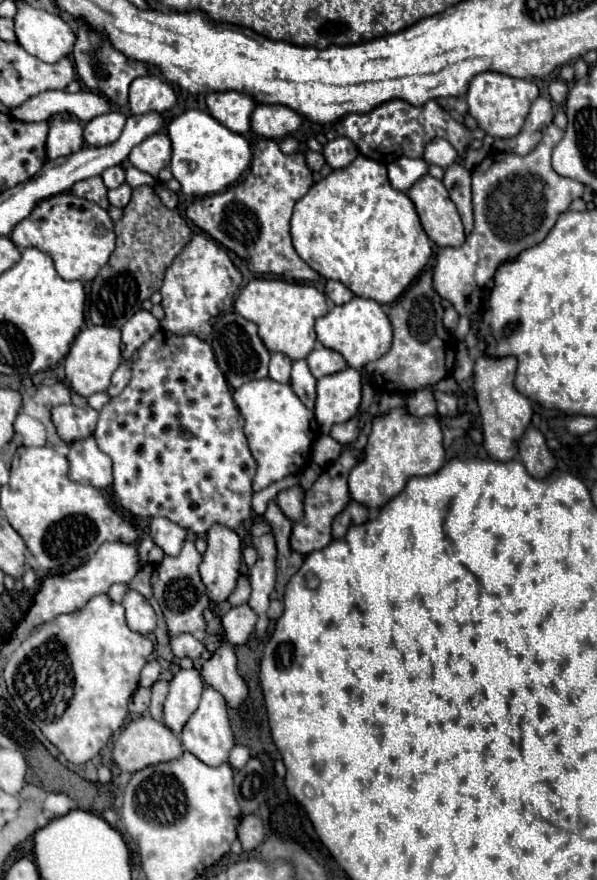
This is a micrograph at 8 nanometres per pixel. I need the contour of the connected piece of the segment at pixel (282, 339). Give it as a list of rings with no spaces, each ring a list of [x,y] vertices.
[[[252,279],[234,303],[236,313],[258,325],[260,339],[270,353],[284,353],[290,359],[306,359],[316,345],[314,321],[328,313],[326,297],[310,283],[290,283],[284,279]]]

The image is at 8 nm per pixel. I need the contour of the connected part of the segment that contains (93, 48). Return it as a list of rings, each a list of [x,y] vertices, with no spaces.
[[[68,17],[68,21],[72,21],[76,25],[76,43],[72,49],[72,59],[76,65],[76,73],[80,75],[80,81],[94,93],[100,93],[104,97],[108,97],[110,103],[118,105],[118,107],[126,107],[128,105],[128,87],[136,77],[148,75],[154,65],[144,63],[144,61],[132,61],[128,59],[124,53],[120,53],[118,49],[112,47],[108,35],[104,31],[96,31],[92,29],[84,19],[80,17]]]

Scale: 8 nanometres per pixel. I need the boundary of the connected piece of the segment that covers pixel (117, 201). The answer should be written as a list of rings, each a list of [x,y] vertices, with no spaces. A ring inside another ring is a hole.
[[[124,183],[124,185],[120,185],[120,187],[108,191],[108,199],[110,199],[110,203],[112,203],[114,207],[120,207],[120,209],[124,209],[124,205],[128,205],[130,195],[132,195],[132,189],[130,189],[128,183]]]

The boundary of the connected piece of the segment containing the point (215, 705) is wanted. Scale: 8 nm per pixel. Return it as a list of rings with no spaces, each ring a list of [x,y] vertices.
[[[210,685],[204,687],[202,701],[200,701],[198,709],[186,721],[186,725],[184,725],[182,733],[180,733],[180,739],[182,739],[182,745],[186,747],[186,751],[194,753],[202,763],[206,763],[210,767],[218,767],[218,765],[228,761],[228,755],[230,755],[230,751],[234,747],[234,735],[232,735],[232,729],[230,729],[226,701]]]

